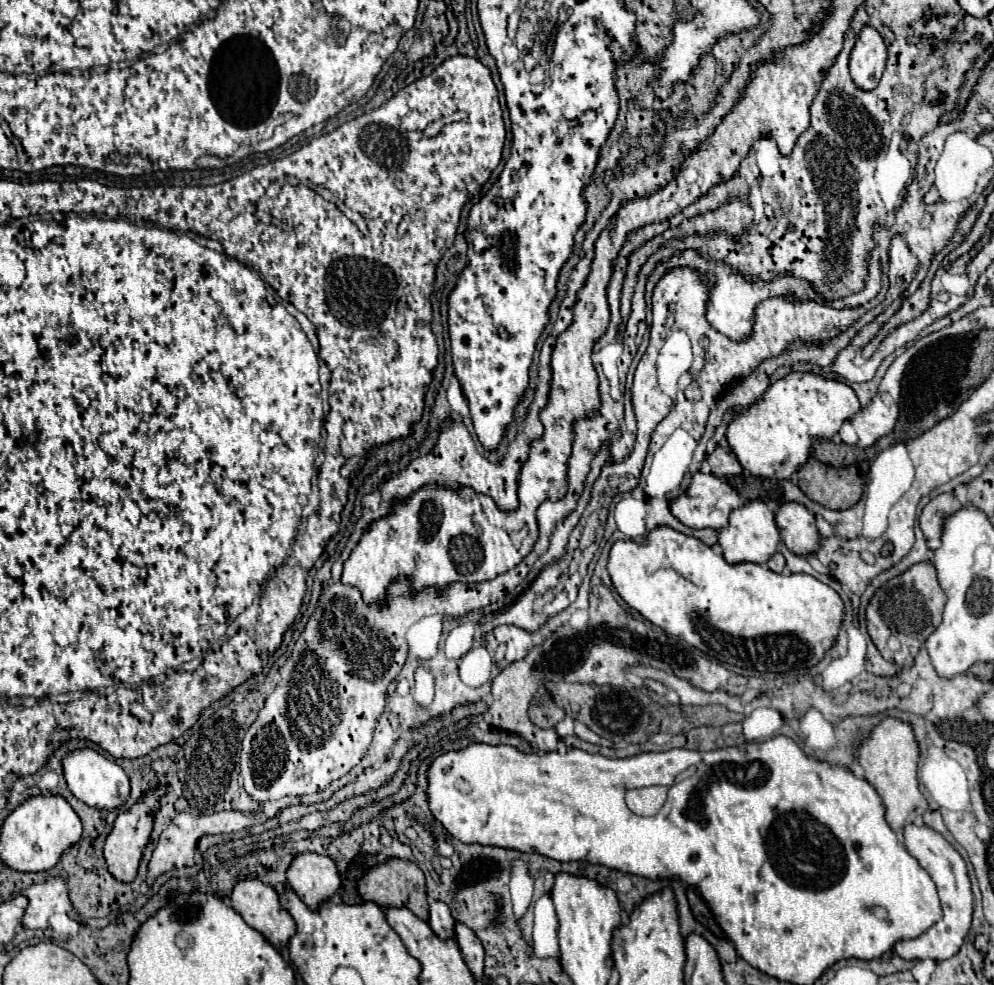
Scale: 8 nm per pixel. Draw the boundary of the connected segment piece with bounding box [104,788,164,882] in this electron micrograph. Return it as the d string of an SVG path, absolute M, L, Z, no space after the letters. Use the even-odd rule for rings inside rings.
M158 788L154 794L148 794L144 796L142 802L134 804L128 812L120 814L114 822L114 828L112 828L112 834L108 834L106 838L106 846L104 846L104 858L106 858L106 864L108 864L108 872L120 880L120 882L132 882L138 874L138 866L140 866L140 860L142 860L142 852L150 840L150 832L152 832L152 812L158 808L158 800L160 796L164 794L164 788Z

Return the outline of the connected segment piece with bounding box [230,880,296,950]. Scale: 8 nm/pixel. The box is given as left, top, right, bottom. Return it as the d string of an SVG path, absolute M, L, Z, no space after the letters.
M240 880L230 894L230 904L244 918L244 922L248 926L252 926L254 930L258 930L276 950L286 948L288 940L296 932L292 916L280 906L276 890L272 890L272 886L264 886L264 882L260 882L260 880Z

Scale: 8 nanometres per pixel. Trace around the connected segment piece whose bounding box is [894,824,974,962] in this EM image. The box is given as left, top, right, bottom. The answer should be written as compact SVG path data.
M916 824L906 826L904 828L904 844L906 844L906 850L918 860L918 864L934 880L944 914L942 914L942 920L936 922L920 938L898 942L894 946L894 952L904 960L926 960L926 958L932 958L938 962L948 960L964 944L964 938L966 938L966 934L970 930L970 922L972 922L974 896L972 896L972 888L970 888L970 878L966 872L966 862L940 834L936 834L934 830L928 830L928 826L916 826Z

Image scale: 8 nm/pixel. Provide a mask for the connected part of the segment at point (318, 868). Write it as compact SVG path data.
M300 854L294 858L288 868L288 884L310 910L318 910L342 886L332 858L320 854Z

